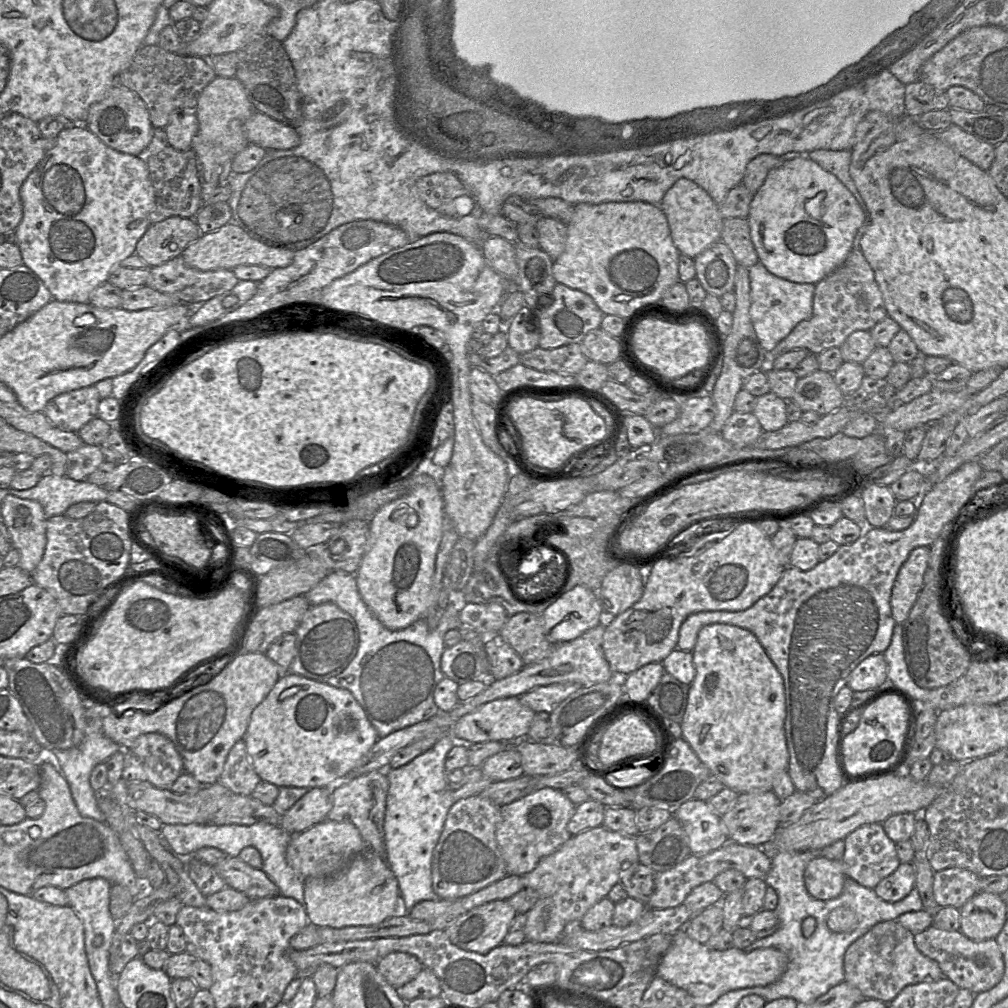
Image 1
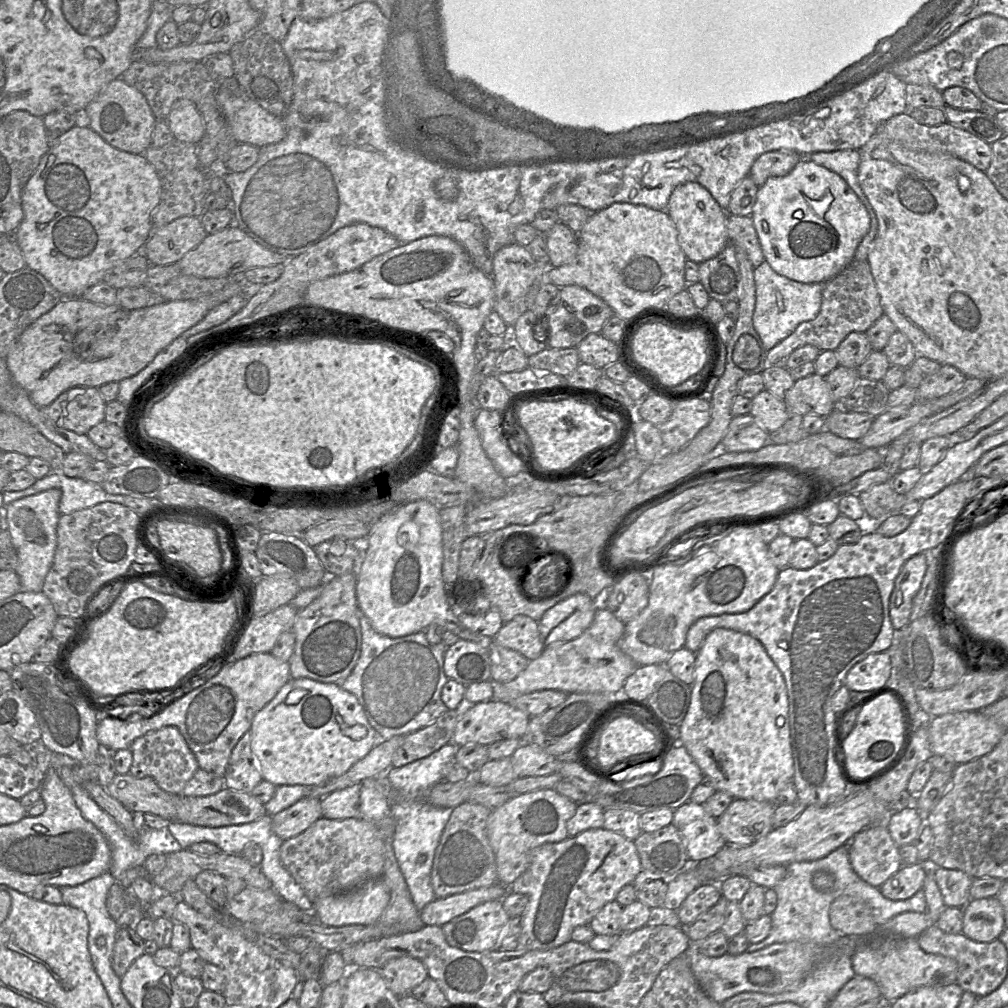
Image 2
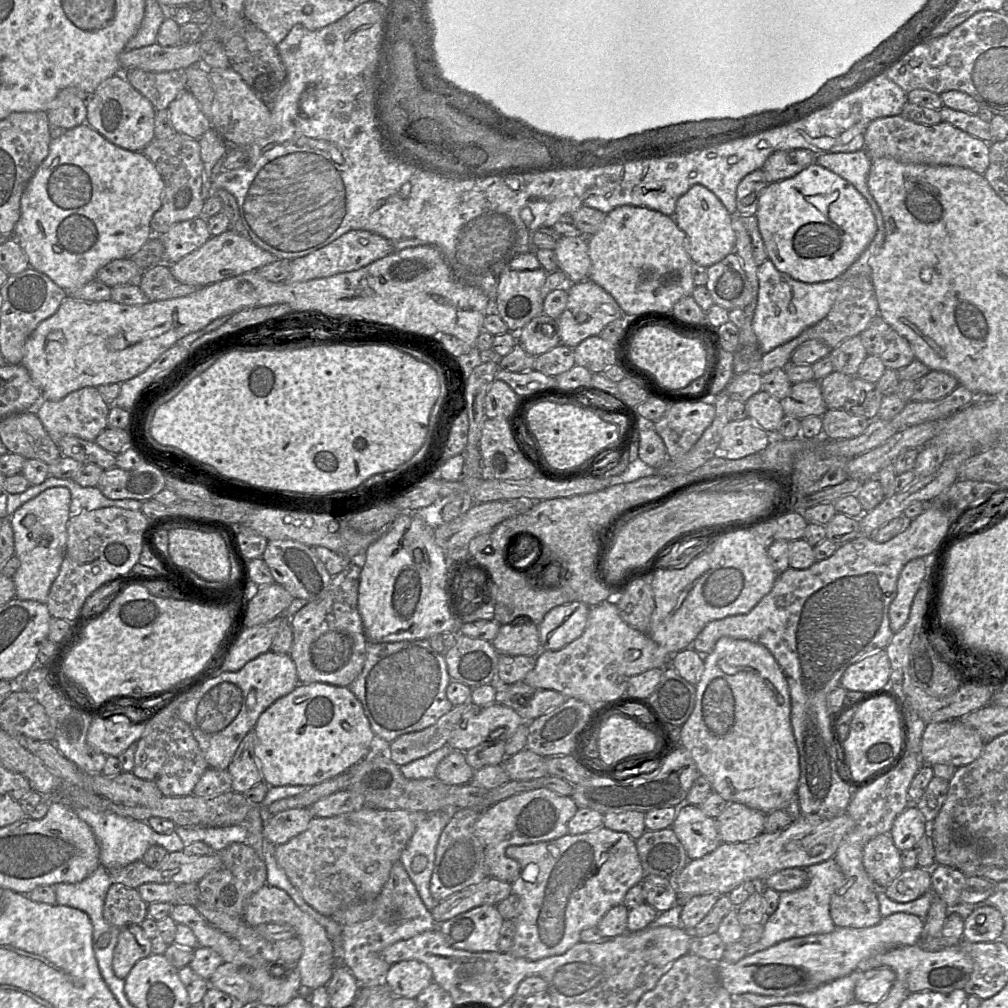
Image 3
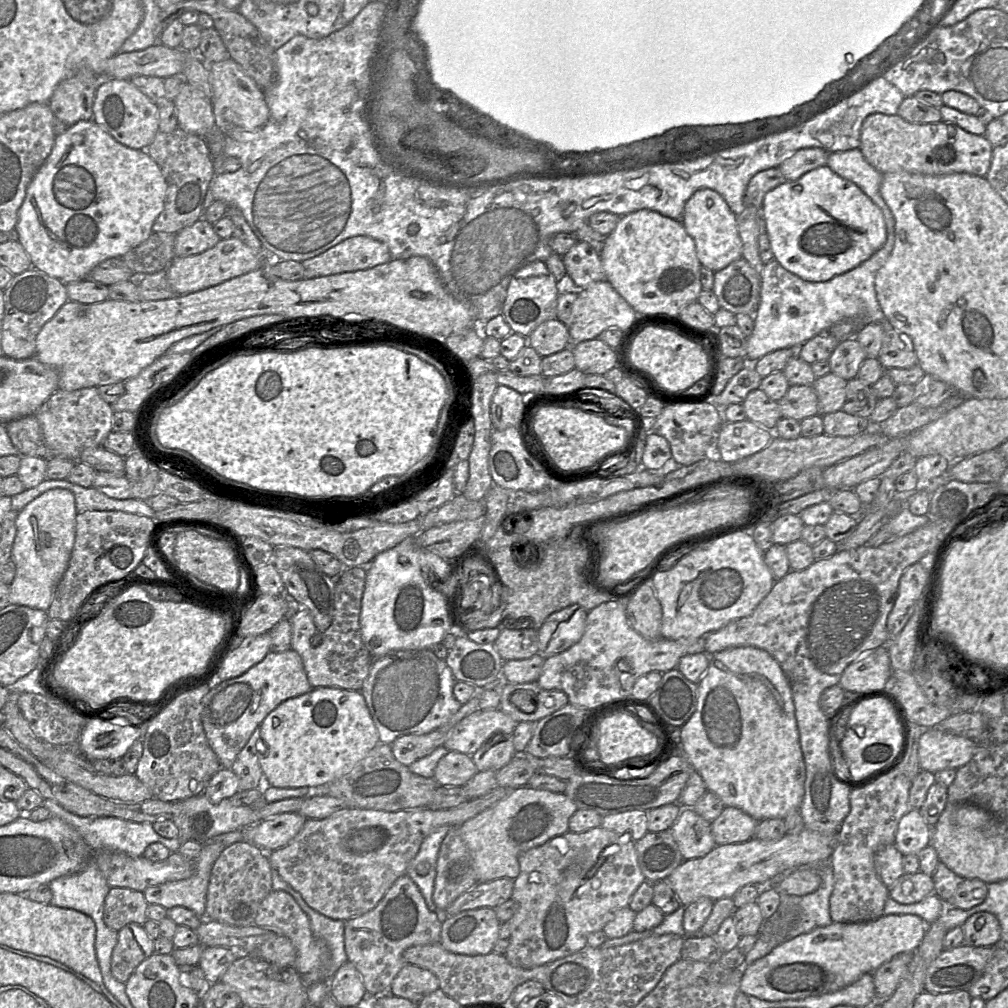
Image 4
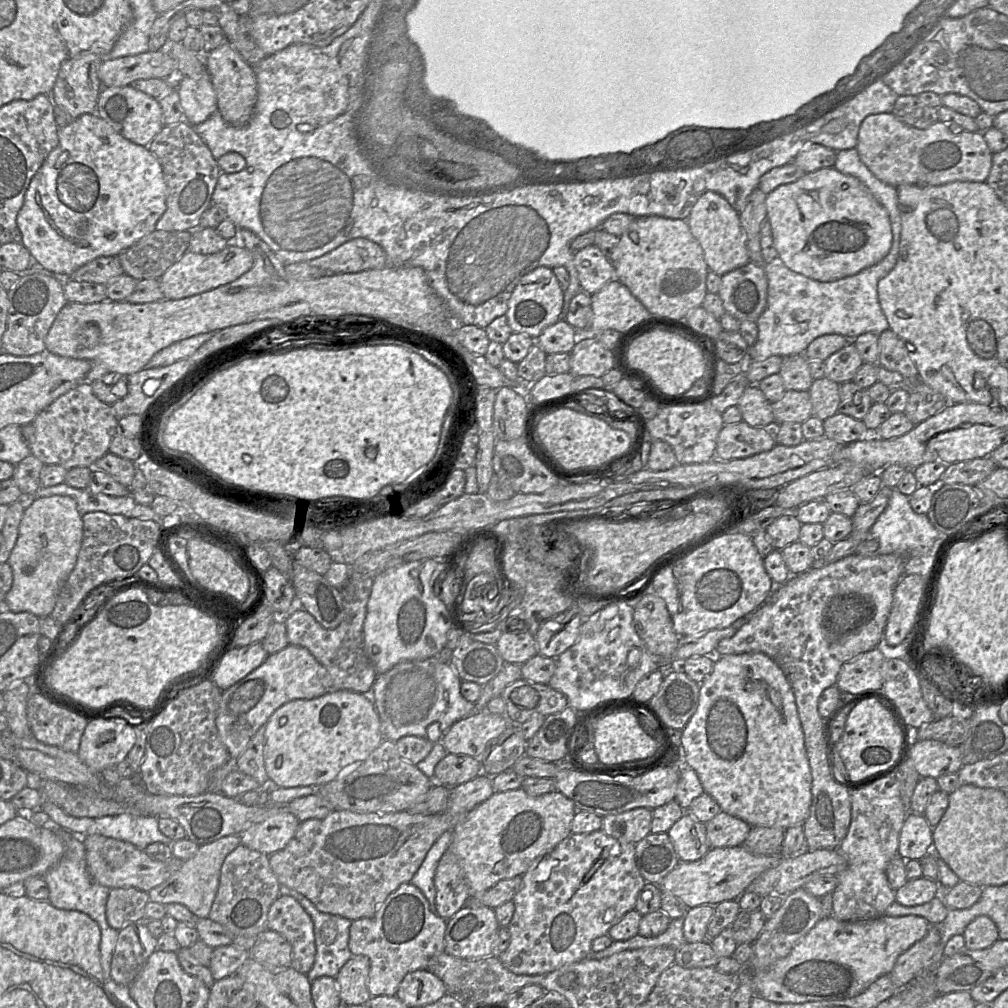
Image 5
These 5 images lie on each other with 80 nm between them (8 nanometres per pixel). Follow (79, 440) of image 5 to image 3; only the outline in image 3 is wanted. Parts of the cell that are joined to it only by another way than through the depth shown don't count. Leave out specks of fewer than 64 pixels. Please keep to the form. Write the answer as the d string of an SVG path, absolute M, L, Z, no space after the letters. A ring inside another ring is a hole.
M83 387L60 400L41 400L34 410L50 438L57 444L57 441L65 435L95 441L97 436L108 427L110 406L111 404L104 399L97 387Z

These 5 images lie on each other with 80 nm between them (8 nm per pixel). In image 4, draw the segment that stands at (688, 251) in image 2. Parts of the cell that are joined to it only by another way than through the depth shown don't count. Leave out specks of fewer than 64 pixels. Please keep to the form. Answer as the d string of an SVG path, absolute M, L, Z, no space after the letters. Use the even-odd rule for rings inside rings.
M709 188L697 190L686 202L681 222L695 242L696 254L703 267L717 272L742 258L742 242L736 216L723 197Z

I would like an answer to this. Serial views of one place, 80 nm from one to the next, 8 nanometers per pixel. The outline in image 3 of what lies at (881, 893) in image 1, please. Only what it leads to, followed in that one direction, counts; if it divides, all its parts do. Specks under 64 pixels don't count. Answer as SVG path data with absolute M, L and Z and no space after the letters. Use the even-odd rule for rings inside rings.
M917 866L912 869L903 869L884 888L884 893L895 902L907 903L916 900L929 890L931 890L930 870Z

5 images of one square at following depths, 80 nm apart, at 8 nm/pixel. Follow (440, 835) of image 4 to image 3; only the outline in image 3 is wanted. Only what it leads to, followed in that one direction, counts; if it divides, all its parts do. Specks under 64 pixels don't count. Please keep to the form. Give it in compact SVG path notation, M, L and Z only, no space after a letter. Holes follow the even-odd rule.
M452 810L428 813L417 826L399 859L429 911L438 903L430 893L436 847L441 833L451 817Z

